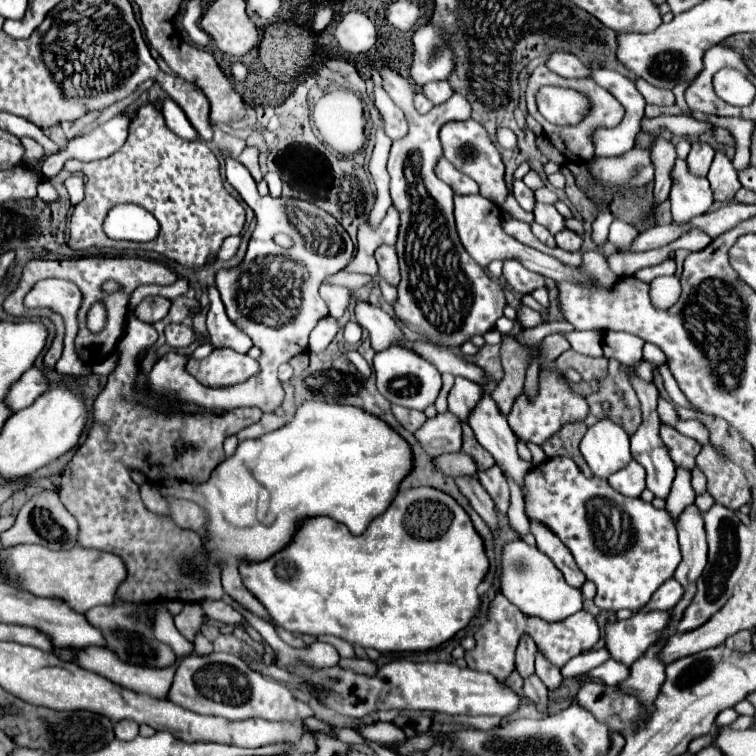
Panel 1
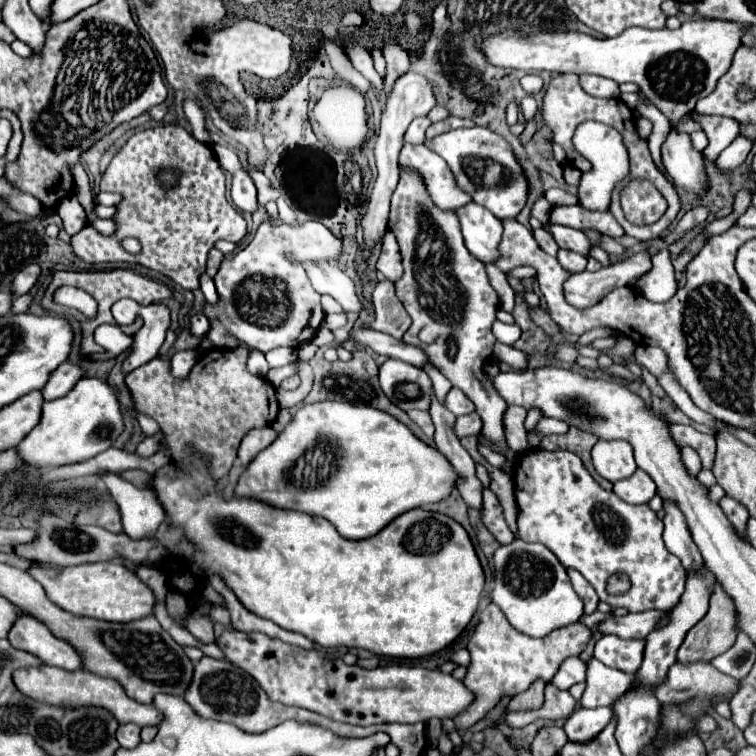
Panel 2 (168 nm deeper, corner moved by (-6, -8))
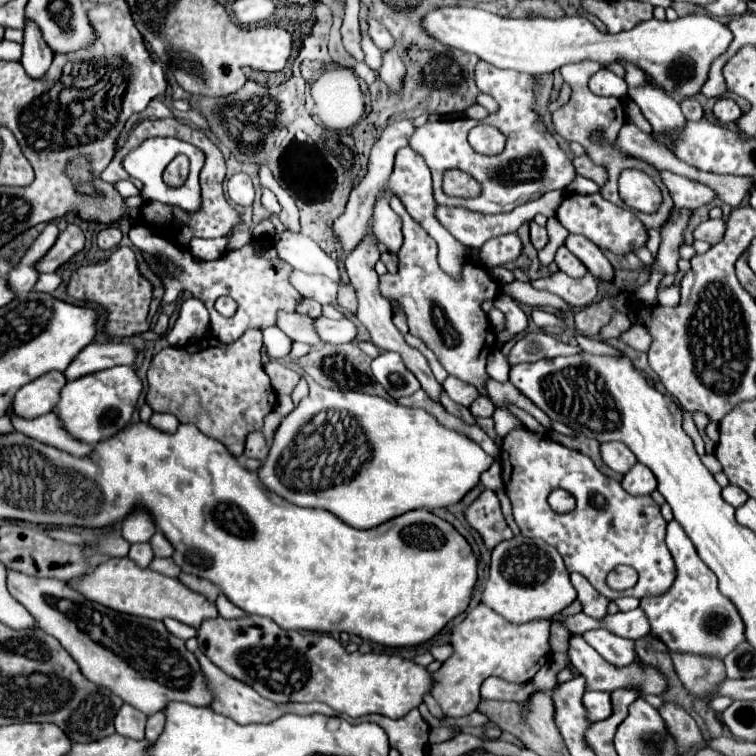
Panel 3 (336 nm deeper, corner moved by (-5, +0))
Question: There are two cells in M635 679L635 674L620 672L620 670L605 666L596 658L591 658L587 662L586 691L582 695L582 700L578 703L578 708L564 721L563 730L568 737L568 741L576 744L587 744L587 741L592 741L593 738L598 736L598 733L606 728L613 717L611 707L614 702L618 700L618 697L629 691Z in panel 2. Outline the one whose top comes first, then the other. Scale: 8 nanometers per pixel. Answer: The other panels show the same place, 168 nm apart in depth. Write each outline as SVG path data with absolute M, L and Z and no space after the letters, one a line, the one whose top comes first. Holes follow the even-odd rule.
M596 658L587 662L586 691L578 706L584 708L612 707L618 697L633 686L635 674L609 668Z
M611 707L578 708L565 718L563 730L569 742L587 744L602 732L610 723L613 713Z

